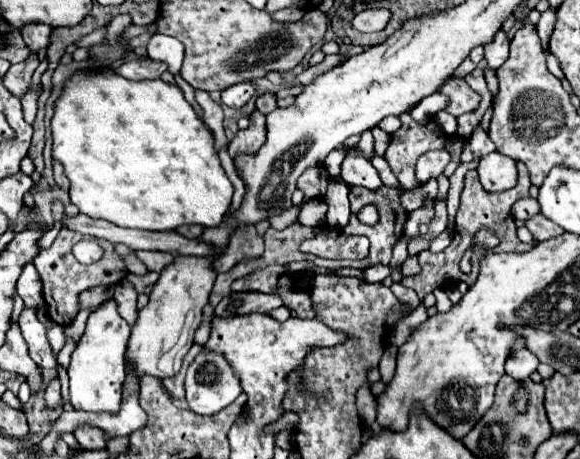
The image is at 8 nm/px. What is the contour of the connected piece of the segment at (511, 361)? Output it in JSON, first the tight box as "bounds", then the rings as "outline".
{"bounds":[505,349,539,381],"outline":[[[521,349],[507,357],[505,373],[517,381],[525,381],[537,369],[537,365],[539,365],[539,361],[533,359],[533,355],[527,349]]]}

